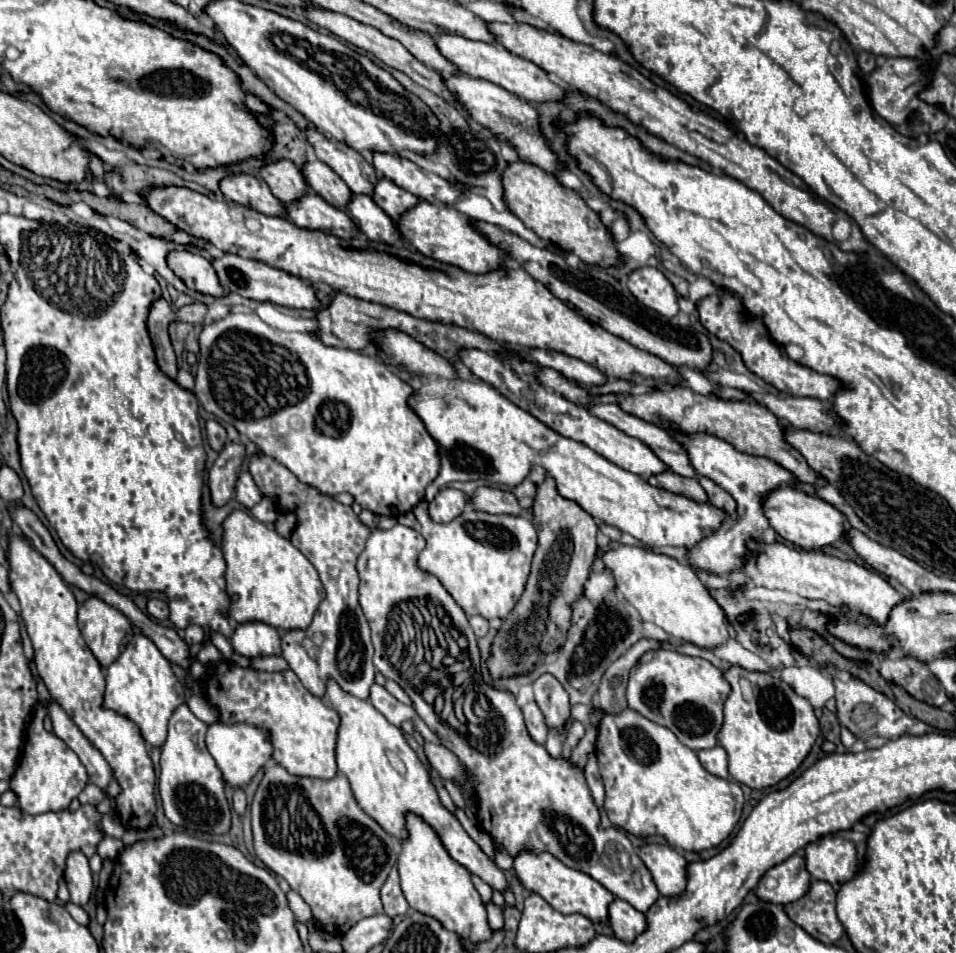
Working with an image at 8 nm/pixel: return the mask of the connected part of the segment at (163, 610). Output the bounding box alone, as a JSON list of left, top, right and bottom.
[148,598,170,620]

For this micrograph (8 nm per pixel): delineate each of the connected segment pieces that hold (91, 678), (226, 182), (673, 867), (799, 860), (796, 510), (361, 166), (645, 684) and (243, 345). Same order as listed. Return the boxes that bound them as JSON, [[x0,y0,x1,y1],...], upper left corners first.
[[8,534,156,830],[220,174,286,218],[638,844,686,896],[756,854,810,904],[764,486,850,550],[306,128,378,196],[626,650,730,752],[194,312,440,516]]

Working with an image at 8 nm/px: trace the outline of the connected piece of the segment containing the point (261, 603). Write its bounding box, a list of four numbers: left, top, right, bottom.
[222,510,324,630]

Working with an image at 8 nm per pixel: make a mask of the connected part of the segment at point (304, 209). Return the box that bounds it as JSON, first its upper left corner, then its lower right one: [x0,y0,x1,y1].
[286,192,358,238]

